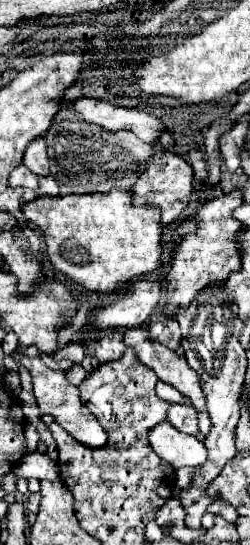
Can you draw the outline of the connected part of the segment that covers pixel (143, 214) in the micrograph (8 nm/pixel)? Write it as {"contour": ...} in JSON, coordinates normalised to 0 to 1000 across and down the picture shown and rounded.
{"contour":[[[448,349],[432,356],[144,363],[96,378],[96,396],[160,418],[192,473],[224,495],[344,532],[504,532],[544,506],[648,484],[648,389],[600,378],[536,378],[528,352]]]}

